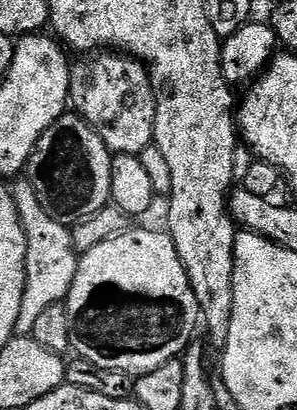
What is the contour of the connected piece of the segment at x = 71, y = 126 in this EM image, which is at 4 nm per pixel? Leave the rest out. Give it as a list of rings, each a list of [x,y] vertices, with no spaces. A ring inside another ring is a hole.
[[[67,113],[47,129],[44,137],[40,137],[28,164],[28,178],[32,189],[36,189],[36,197],[40,197],[40,205],[44,205],[44,209],[48,209],[56,221],[73,225],[92,217],[92,213],[104,209],[110,203],[111,158],[112,152],[106,148],[104,141],[100,141],[96,129],[92,129],[92,125],[85,123],[77,113]]]

